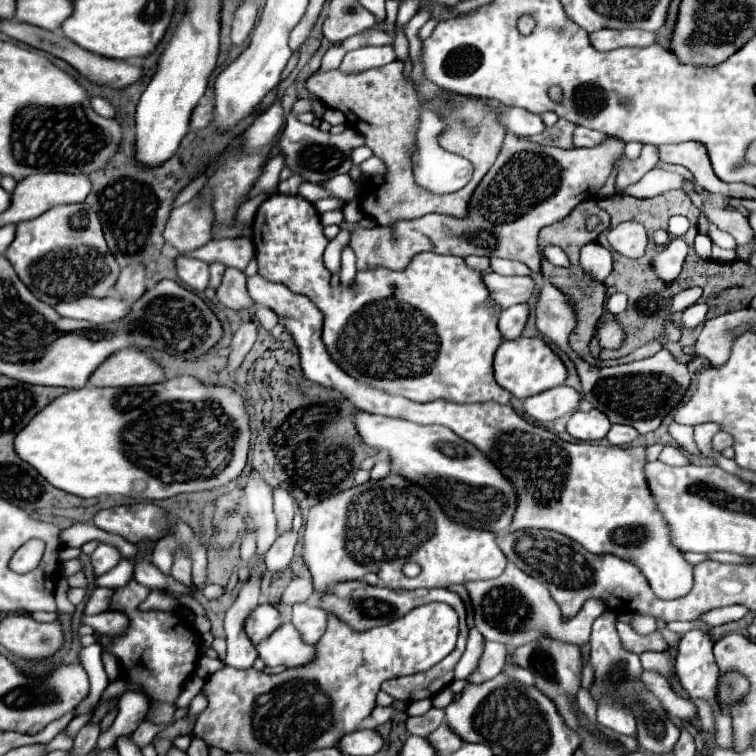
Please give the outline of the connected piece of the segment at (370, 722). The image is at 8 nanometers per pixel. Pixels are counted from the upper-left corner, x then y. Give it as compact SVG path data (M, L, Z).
M376 706L376 708L372 710L372 714L370 714L370 718L366 718L362 724L364 724L366 728L376 728L376 726L388 722L388 720L392 718L392 712L394 712L392 706L388 706L388 708L384 708L384 706Z

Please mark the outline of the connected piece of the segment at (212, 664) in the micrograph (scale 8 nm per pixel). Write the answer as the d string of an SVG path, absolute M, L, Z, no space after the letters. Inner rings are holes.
M202 656L202 658L198 660L196 674L198 674L198 676L202 676L202 678L208 678L210 674L214 674L214 672L216 672L216 670L220 670L220 668L222 668L222 662L220 662L218 658L214 658L214 660L212 660L212 658L204 658L204 656Z

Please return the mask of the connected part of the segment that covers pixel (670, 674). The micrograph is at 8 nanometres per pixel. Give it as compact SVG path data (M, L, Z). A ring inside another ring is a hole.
M676 650L664 651L664 652L652 652L647 651L644 654L640 654L640 660L642 660L642 668L644 670L656 670L660 672L660 676L668 678L670 684L674 680L674 664L672 664L672 658L676 658Z

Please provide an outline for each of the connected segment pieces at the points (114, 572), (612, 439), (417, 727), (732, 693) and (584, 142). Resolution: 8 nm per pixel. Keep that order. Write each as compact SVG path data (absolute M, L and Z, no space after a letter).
M122 558L118 562L118 566L114 566L110 572L98 576L96 586L106 586L106 588L120 588L126 586L132 578L134 578L134 560L126 560Z
M614 424L606 436L606 440L614 446L626 446L630 444L634 438L638 436L638 432L632 426L622 426L622 424Z
M430 708L424 716L410 716L406 720L406 730L410 734L418 734L418 736L428 736L430 732L434 732L440 724L444 722L444 709Z
M726 674L718 682L718 700L724 708L728 708L732 702L736 702L740 696L746 694L748 680L740 674Z
M576 126L576 130L574 130L574 146L596 146L604 138L606 138L604 134L588 130L588 128L582 128L582 126Z

